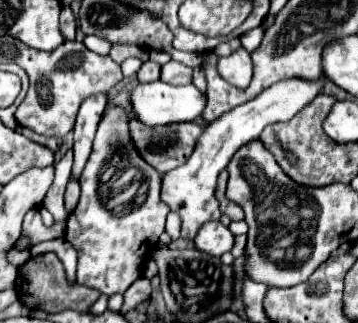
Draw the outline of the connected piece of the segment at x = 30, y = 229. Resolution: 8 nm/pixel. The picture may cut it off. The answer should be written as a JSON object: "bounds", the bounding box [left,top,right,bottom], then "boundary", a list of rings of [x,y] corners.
{"bounds":[22,209,62,245],"boundary":[[[32,209],[28,211],[28,215],[24,217],[24,231],[22,235],[30,237],[32,239],[32,245],[40,243],[40,241],[48,241],[48,239],[56,239],[62,235],[62,229],[60,225],[52,225],[52,227],[46,227],[42,223],[42,217],[40,217],[40,211],[38,209]]]}

